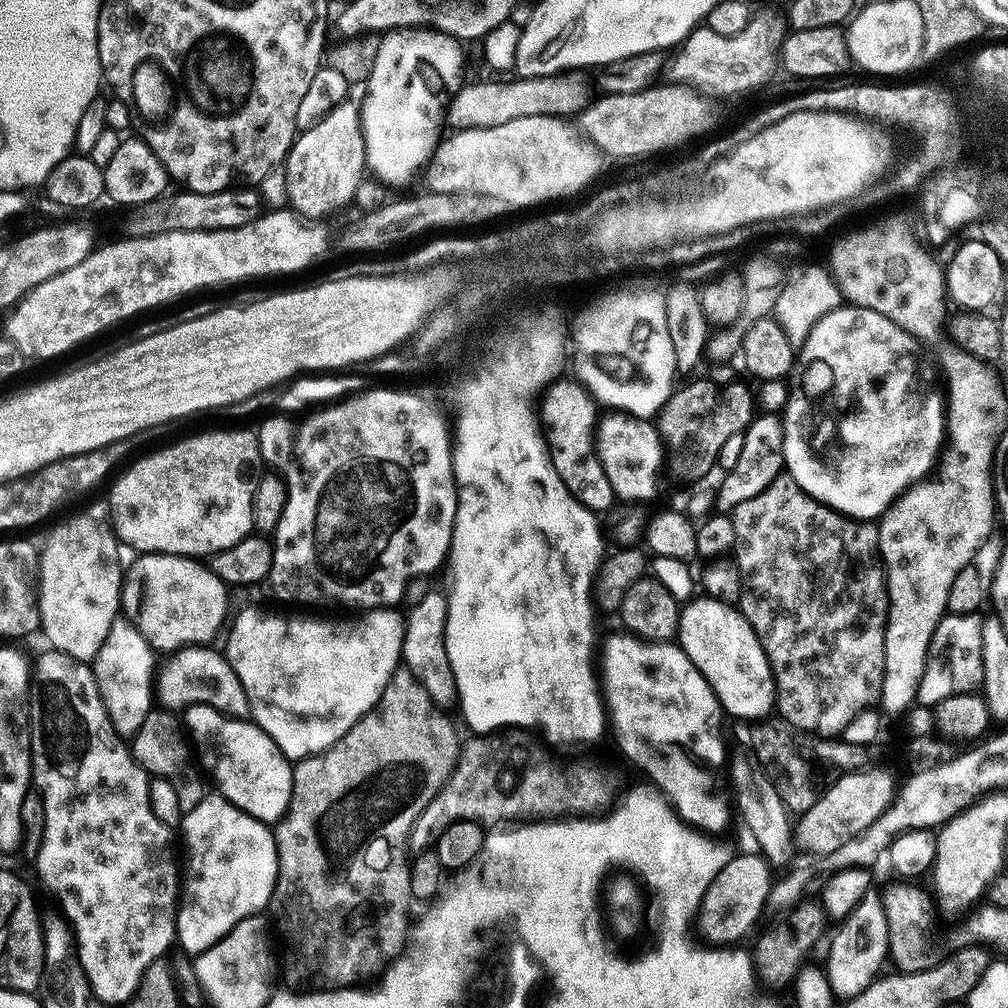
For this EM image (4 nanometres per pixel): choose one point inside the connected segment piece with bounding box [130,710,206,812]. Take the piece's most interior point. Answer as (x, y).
(161, 746)

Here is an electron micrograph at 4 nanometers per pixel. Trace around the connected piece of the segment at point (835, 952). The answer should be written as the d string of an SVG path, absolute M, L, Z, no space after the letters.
M869 890L840 925L828 948L828 981L838 998L856 996L877 979L880 966L889 955L888 927L884 913L884 898L879 891Z

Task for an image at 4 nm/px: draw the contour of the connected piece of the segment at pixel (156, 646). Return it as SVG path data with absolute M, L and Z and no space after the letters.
M149 552L135 559L123 573L120 602L123 615L141 632L149 646L160 654L175 654L181 648L211 645L216 631L223 629L229 619L229 585L207 567L198 568L186 556Z

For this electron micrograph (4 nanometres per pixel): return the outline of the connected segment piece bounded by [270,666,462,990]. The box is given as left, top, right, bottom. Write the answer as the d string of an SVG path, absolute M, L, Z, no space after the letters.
M404 666L396 669L396 672L386 682L378 702L364 717L338 742L334 742L325 752L319 752L313 756L307 756L305 760L295 761L292 770L292 797L288 803L288 811L278 821L274 828L276 837L276 857L278 858L278 874L276 885L272 891L272 903L270 916L274 921L274 928L284 935L288 944L296 944L296 976L300 980L309 980L309 985L320 990L335 990L337 988L350 988L359 985L360 980L368 980L379 977L384 969L396 959L404 950L404 945L410 935L410 919L408 920L408 904L413 903L410 890L410 860L406 855L408 835L422 810L426 810L428 803L442 790L443 786L451 778L456 764L460 760L462 736L456 733L452 720L447 716L448 712L431 700L422 682Z

